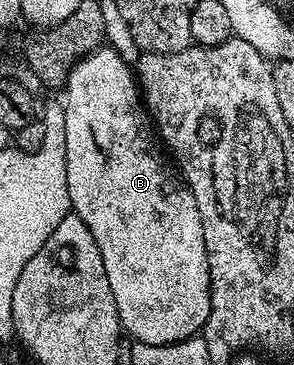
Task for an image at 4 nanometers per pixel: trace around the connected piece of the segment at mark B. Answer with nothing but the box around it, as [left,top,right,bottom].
[62,48,210,346]

